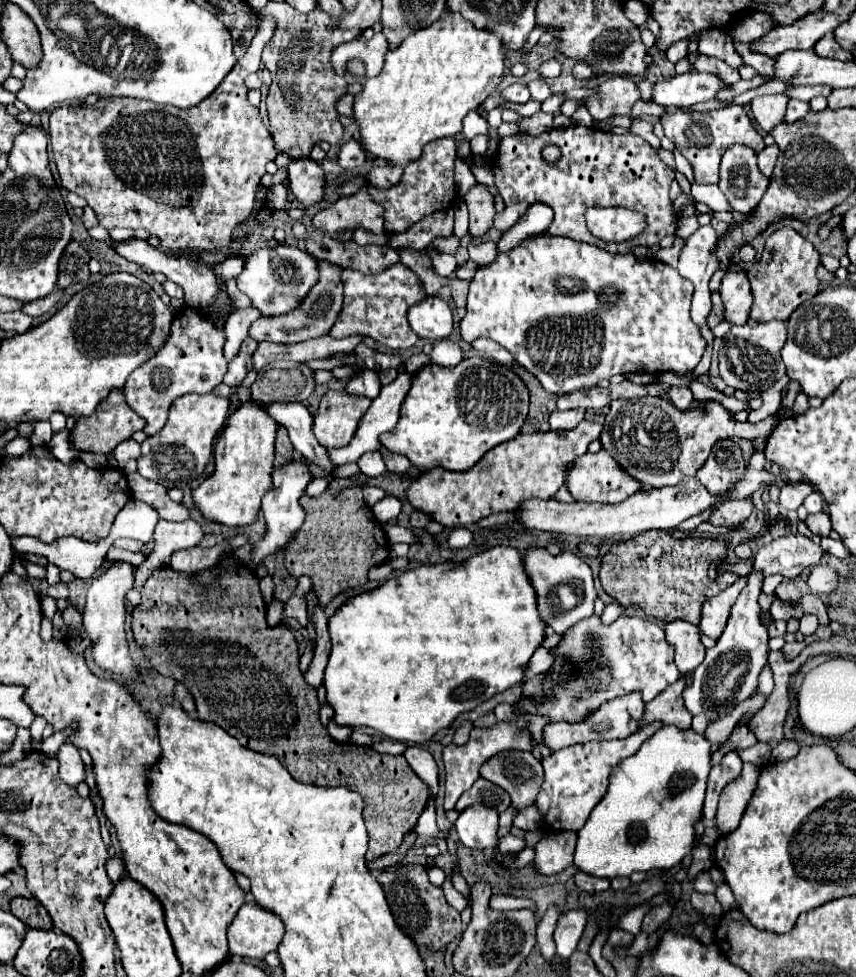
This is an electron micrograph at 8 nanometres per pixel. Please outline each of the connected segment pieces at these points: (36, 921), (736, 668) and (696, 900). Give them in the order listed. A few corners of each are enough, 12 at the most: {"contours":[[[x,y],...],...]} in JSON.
{"contours":[[[17,897],[11,913],[27,927],[53,929],[47,909],[37,899]],[[753,569],[683,691],[709,721],[755,693],[769,655]],[[693,893],[691,905],[705,915],[721,915],[715,895]]]}

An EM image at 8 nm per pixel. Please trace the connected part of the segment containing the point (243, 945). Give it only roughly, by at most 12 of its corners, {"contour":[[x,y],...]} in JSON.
{"contour":[[247,901],[229,925],[229,953],[261,961],[285,925]]}

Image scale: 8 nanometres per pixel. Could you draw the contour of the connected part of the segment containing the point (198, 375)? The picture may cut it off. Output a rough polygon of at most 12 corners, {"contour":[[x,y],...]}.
{"contour":[[187,307],[129,375],[127,404],[163,429],[169,405],[227,373],[223,327]]}

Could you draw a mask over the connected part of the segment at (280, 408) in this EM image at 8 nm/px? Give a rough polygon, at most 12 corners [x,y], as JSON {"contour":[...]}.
{"contour":[[301,403],[265,409],[285,425],[295,451],[333,475],[337,465],[315,441],[313,415]]}

